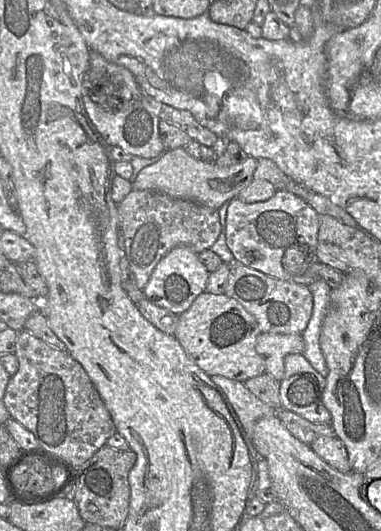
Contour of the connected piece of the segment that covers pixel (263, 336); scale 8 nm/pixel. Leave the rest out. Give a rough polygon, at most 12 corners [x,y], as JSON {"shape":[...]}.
{"shape":[[260,333],[255,350],[280,382],[285,356],[302,354],[301,334]]}

